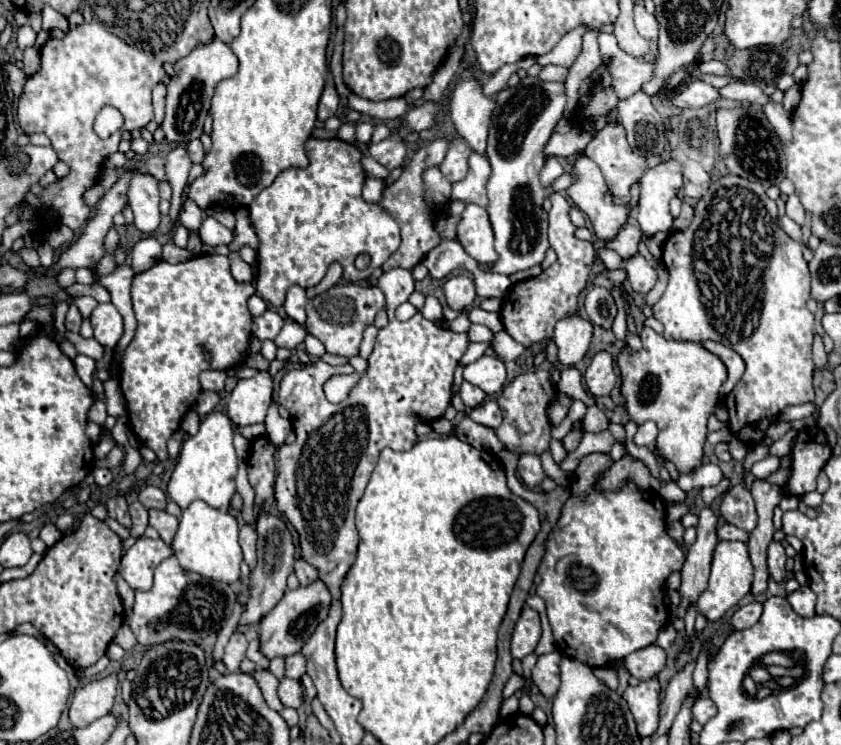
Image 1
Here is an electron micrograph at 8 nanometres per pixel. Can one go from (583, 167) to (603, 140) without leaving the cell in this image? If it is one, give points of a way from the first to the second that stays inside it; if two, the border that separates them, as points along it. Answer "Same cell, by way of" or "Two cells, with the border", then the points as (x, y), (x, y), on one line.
Two cells, with the border (585, 154), (602, 170), (606, 183), (613, 193), (615, 202), (617, 204), (628, 204)

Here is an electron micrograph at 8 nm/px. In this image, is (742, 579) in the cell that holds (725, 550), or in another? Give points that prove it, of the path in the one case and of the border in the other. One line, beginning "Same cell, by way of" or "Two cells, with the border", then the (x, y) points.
Same cell, by way of (733, 565)

